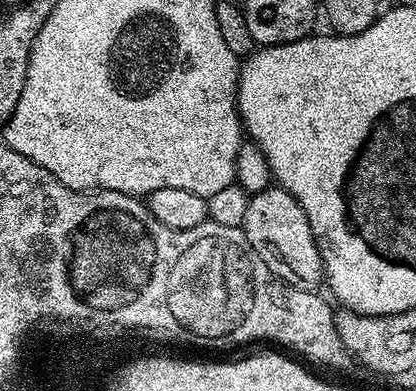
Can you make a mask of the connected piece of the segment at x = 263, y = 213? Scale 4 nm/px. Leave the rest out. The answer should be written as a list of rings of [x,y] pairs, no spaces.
[[[271,187],[253,194],[241,229],[246,232],[248,243],[252,243],[260,259],[268,263],[268,271],[272,271],[272,275],[276,275],[284,284],[311,291],[317,290],[318,284],[323,284],[322,256],[312,235],[308,215],[304,215],[304,207],[300,207],[298,200],[288,190]]]

